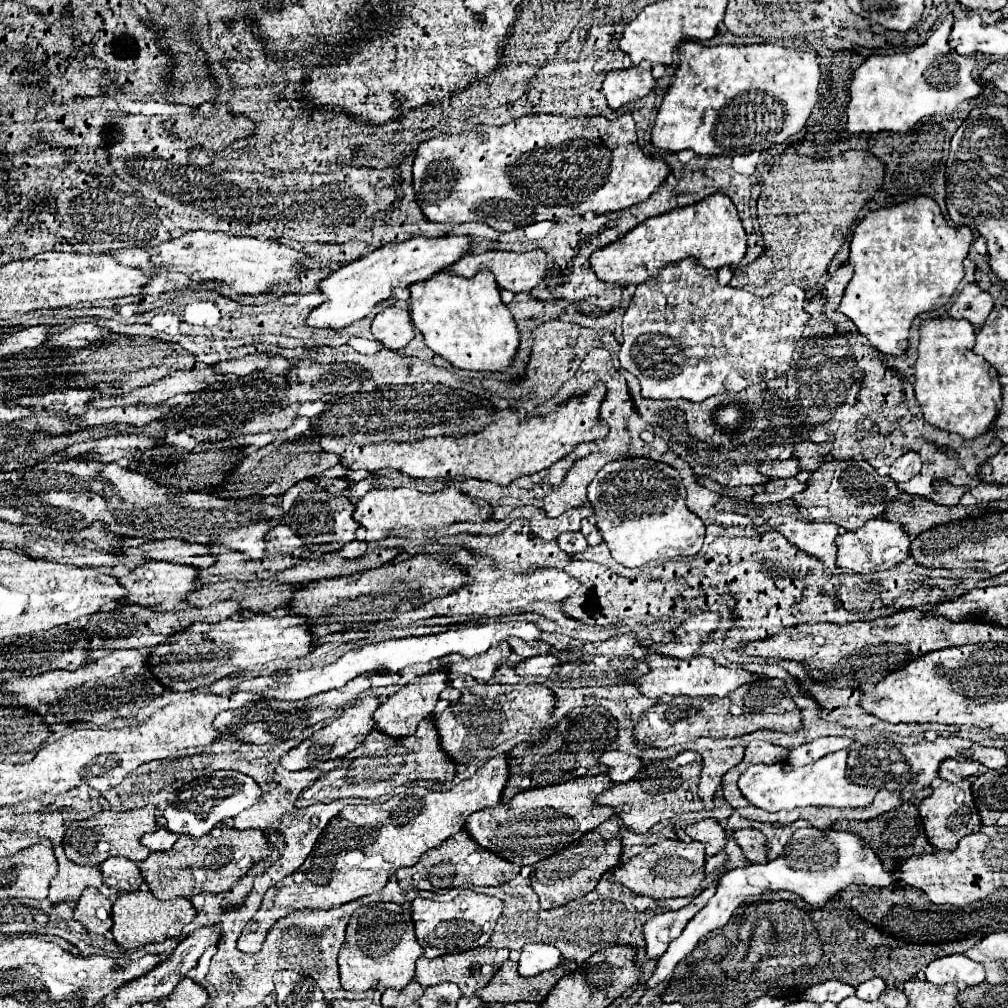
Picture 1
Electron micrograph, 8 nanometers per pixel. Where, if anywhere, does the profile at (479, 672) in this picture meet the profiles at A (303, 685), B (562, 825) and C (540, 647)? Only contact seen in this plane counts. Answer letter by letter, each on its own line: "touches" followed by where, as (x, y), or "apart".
A: touches (467, 656)
B: apart
C: touches (511, 648)

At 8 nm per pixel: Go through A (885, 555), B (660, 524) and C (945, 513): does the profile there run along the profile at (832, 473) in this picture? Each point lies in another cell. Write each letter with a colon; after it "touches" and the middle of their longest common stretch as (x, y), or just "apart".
A: touches (864, 524)
B: apart
C: touches (891, 503)

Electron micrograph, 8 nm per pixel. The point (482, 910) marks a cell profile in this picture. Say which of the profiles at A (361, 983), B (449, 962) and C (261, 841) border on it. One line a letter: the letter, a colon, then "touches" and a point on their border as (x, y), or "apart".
A: touches (415, 931)
B: touches (454, 952)
C: apart

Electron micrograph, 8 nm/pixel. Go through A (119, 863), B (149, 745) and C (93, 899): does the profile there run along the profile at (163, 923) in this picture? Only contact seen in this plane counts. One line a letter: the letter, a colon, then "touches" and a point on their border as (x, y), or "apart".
A: touches (128, 891)
B: apart
C: touches (111, 916)

